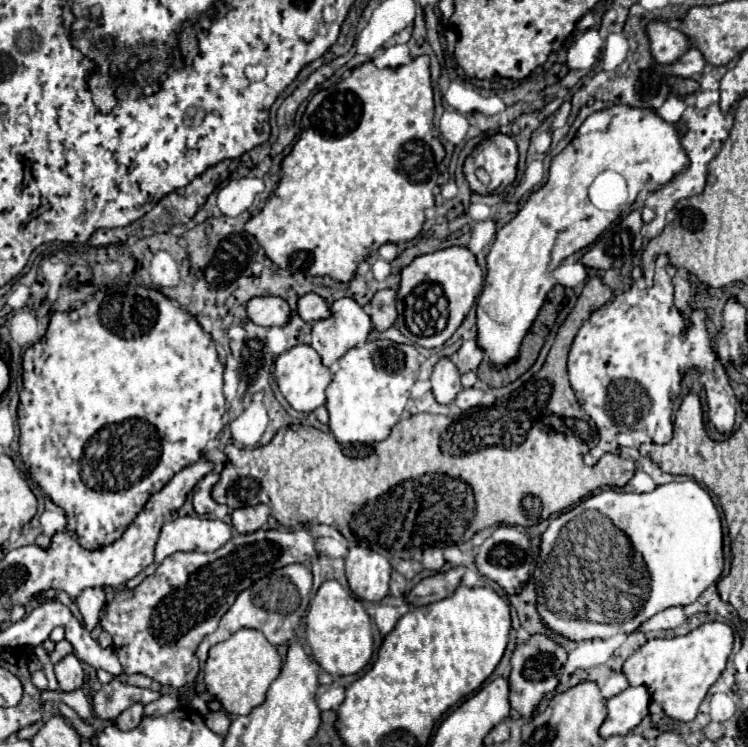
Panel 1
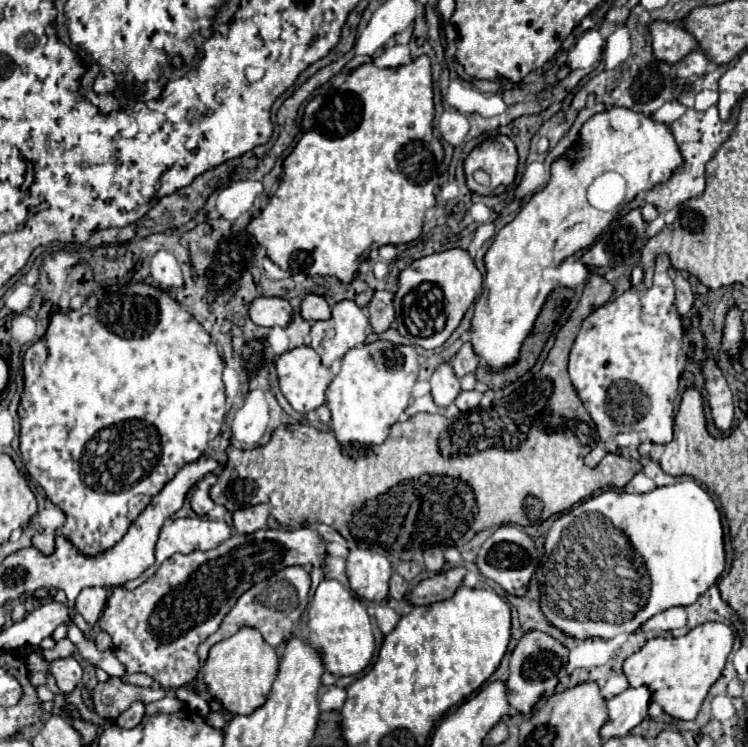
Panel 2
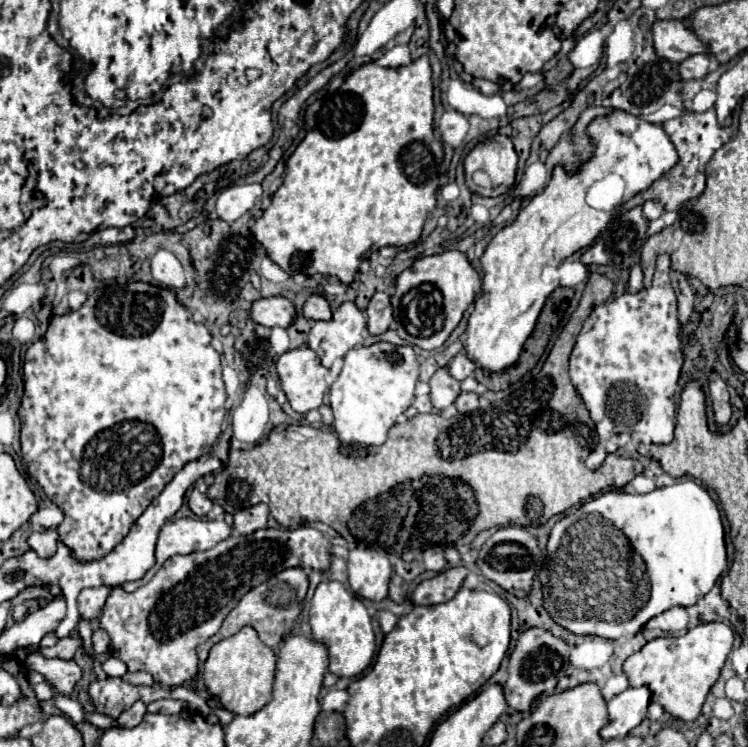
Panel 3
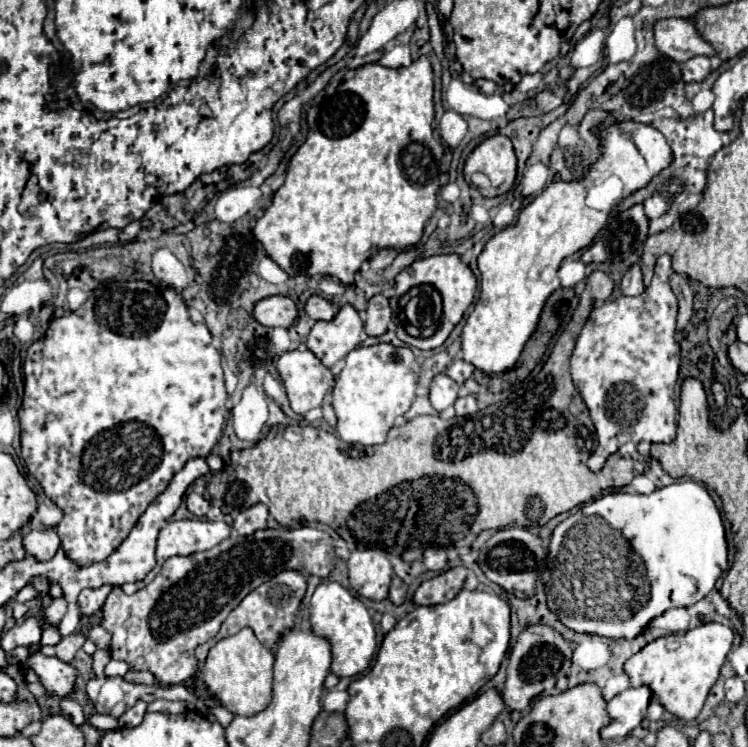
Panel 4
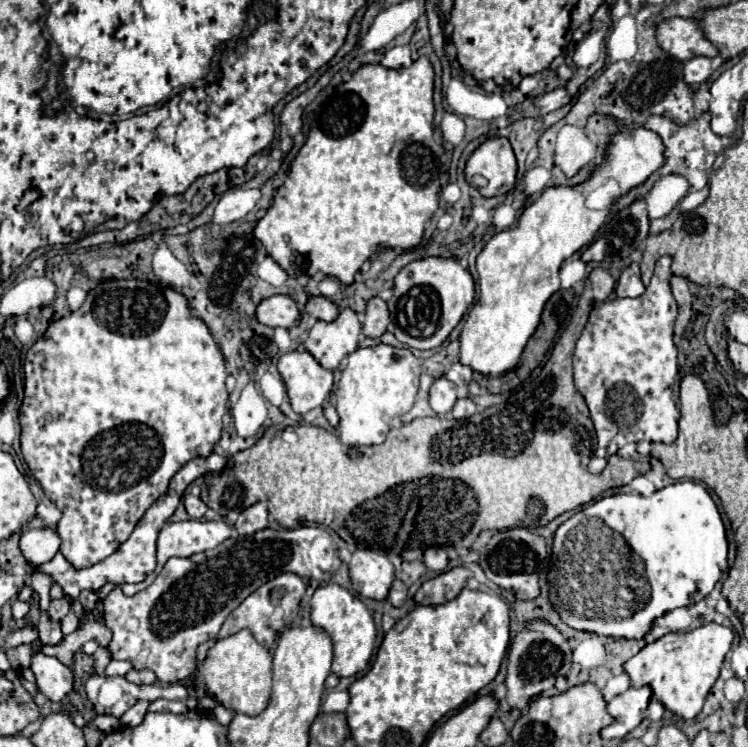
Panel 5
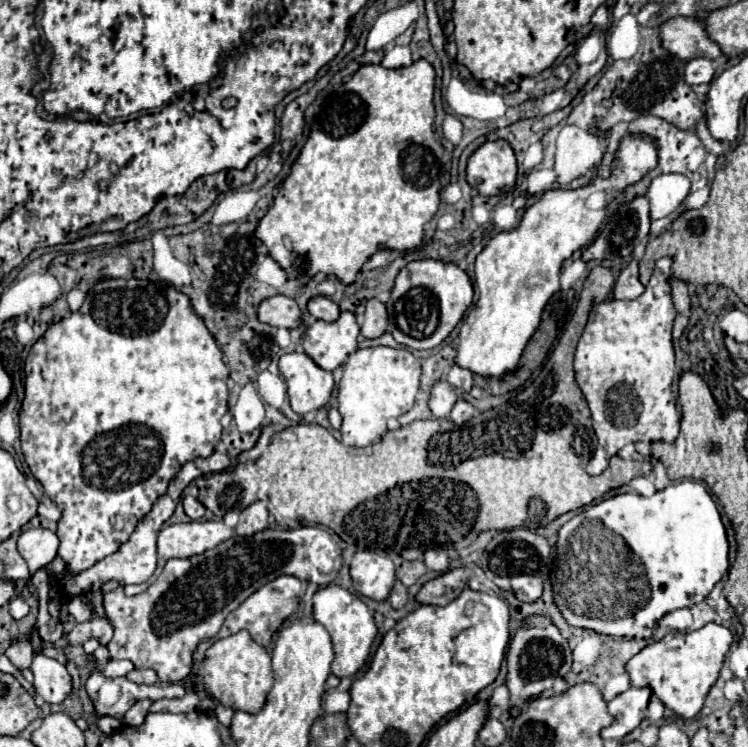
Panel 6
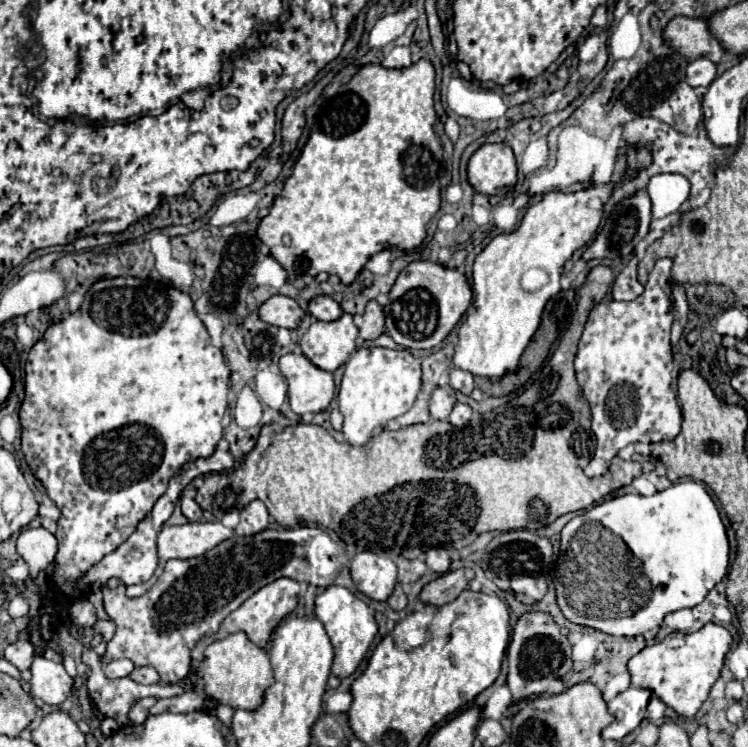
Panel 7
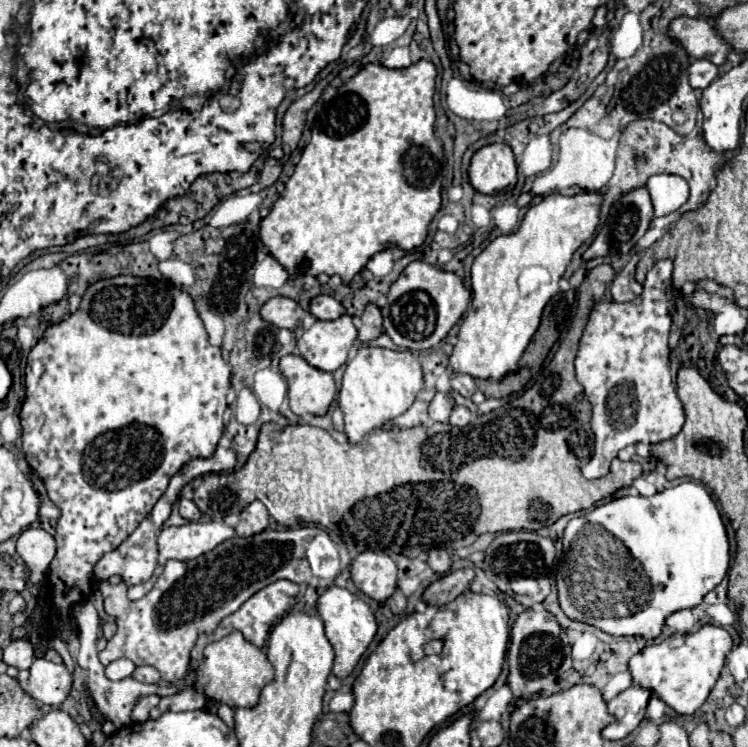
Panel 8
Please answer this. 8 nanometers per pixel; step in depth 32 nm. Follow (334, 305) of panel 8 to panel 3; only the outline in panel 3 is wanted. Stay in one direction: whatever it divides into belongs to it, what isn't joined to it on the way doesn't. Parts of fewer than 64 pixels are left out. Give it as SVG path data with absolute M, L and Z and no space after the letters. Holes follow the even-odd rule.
M312 294L302 308L302 314L310 320L330 320L332 318L332 308L326 302L326 298L322 294Z

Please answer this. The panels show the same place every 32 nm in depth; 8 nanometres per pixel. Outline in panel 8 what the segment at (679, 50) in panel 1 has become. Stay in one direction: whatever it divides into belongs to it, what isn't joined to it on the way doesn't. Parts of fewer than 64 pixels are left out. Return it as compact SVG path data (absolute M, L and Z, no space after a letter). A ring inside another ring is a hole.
M674 18L668 26L668 34L686 50L690 58L708 58L714 64L722 64L732 52L708 18Z

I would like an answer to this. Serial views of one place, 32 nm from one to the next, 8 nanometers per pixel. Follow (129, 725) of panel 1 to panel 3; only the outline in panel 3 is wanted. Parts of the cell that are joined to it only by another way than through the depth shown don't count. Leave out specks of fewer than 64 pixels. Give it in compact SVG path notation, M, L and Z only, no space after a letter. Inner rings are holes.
M134 702L128 710L124 710L120 716L118 716L118 726L120 728L134 728L136 724L140 724L140 720L144 718L146 714L146 704L144 702Z

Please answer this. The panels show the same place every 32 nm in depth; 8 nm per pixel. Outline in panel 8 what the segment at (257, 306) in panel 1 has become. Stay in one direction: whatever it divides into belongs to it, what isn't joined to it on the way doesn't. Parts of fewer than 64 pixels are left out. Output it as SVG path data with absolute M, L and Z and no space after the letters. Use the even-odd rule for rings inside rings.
M274 296L260 308L260 316L278 328L298 330L306 312L300 308L296 300L286 296Z

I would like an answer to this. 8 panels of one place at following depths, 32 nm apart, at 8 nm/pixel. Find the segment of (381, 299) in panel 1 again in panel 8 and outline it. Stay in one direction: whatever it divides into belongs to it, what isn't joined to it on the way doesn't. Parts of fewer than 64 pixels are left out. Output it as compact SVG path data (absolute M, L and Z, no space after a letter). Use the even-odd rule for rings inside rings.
M368 304L362 314L362 328L358 330L360 342L370 342L382 334L382 314L376 304Z

